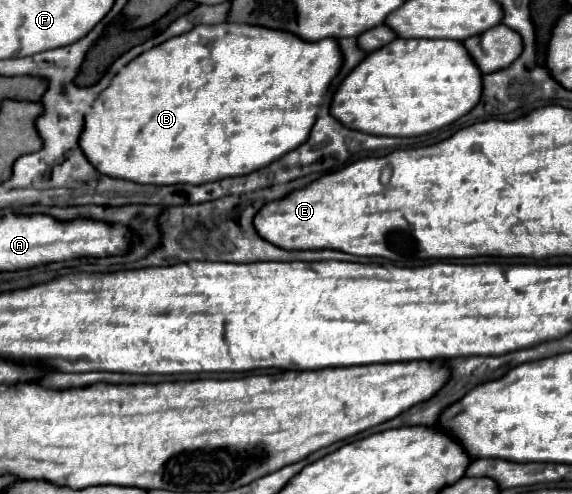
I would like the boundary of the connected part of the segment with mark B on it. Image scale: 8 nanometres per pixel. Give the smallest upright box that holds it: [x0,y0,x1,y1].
[80,24,342,186]

